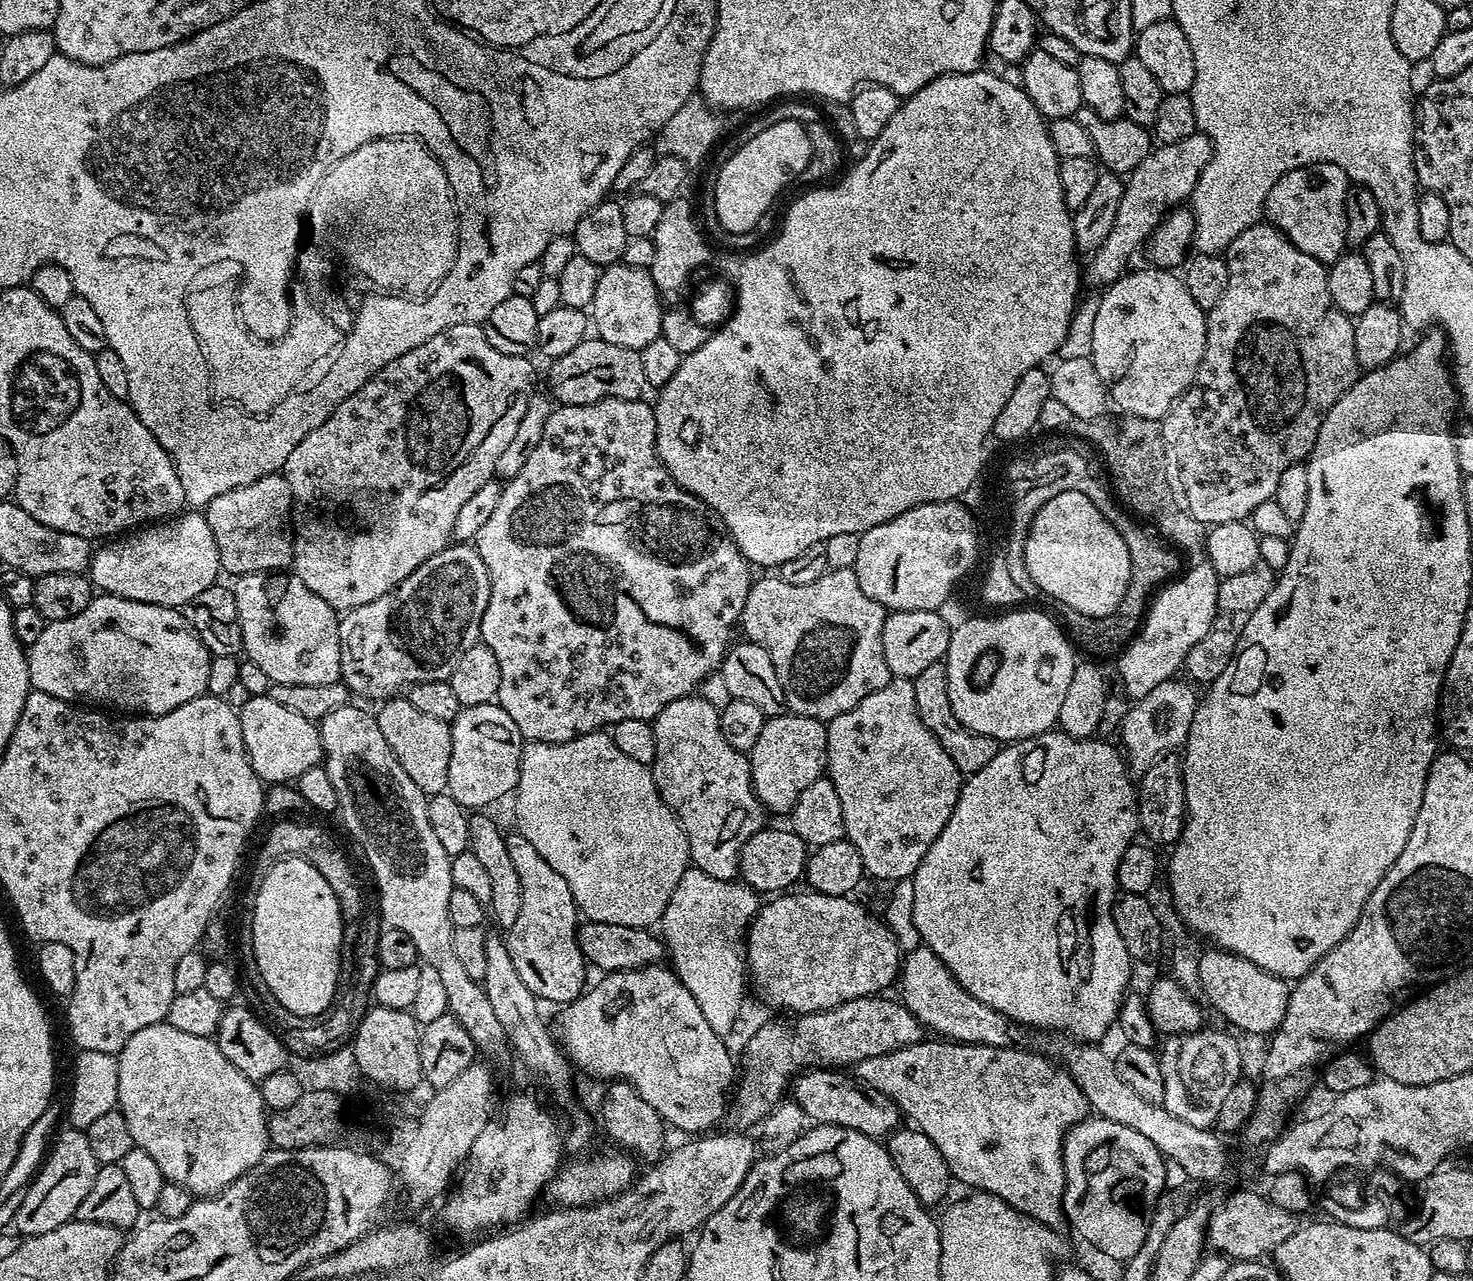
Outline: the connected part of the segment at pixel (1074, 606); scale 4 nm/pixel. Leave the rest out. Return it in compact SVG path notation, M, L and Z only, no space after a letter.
M1057 498L1046 502L1036 511L1036 516L1032 519L1029 527L1029 537L1026 538L1025 558L1026 566L1037 583L1039 591L1045 596L1052 596L1055 602L1066 602L1070 610L1078 610L1078 614L1087 616L1109 616L1118 610L1126 590L1130 586L1130 550L1118 534L1118 530L1105 516L1097 515L1096 528L1090 521L1084 520L1080 511L1086 508L1085 501L1080 498L1073 499Z

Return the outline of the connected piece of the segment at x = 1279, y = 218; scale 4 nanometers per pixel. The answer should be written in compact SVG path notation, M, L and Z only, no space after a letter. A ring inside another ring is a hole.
M1311 164L1290 170L1274 182L1274 190L1264 203L1267 223L1273 224L1291 244L1298 246L1302 254L1318 258L1326 266L1333 264L1346 251L1346 210L1344 193L1350 181L1337 164Z

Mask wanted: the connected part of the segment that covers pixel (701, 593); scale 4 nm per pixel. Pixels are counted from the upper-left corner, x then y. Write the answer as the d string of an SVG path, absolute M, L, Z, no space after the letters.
M610 398L609 400L599 400L586 406L566 406L565 404L553 407L549 418L546 420L546 426L542 433L542 440L530 453L530 458L526 461L526 466L518 471L516 477L507 481L502 490L502 498L498 498L498 506L490 514L490 518L482 525L482 530L478 530L474 547L486 562L486 570L490 574L490 602L486 602L486 614L482 614L482 626L480 627L479 643L490 646L494 658L498 658L498 694L495 703L500 705L510 718L514 718L514 726L518 726L521 736L528 742L546 742L547 744L561 744L570 742L579 736L585 736L591 732L599 732L607 729L613 724L622 722L626 718L638 718L639 720L653 721L660 711L670 702L674 702L683 696L693 695L704 683L707 676L713 675L719 669L720 663L724 660L724 654L728 651L730 643L733 641L732 631L737 631L740 623L740 615L746 606L746 594L752 588L754 579L753 565L742 554L742 550L734 542L734 538L728 532L728 527L724 525L724 519L717 512L710 510L702 498L690 494L683 488L675 478L666 470L666 466L660 460L660 455L656 452L656 409L651 403L647 404L647 399L639 400L619 400Z

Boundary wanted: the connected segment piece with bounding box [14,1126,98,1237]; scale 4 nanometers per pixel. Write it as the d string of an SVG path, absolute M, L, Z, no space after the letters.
M71 1126L65 1129L57 1138L48 1161L33 1178L32 1185L24 1188L25 1198L18 1206L14 1219L14 1228L17 1228L15 1231L21 1237L46 1234L46 1230L54 1230L73 1219L78 1206L82 1206L82 1198L86 1198L90 1186L94 1186L94 1174L98 1165L94 1158L94 1150L90 1150L87 1131Z

